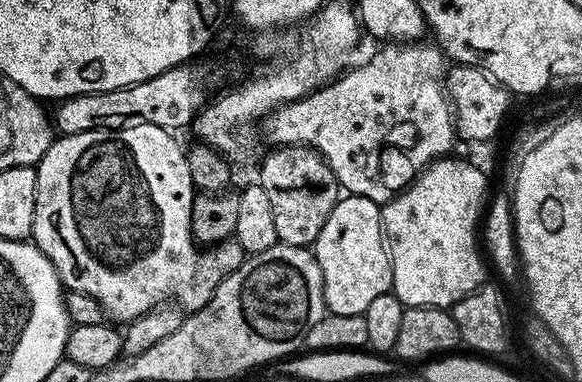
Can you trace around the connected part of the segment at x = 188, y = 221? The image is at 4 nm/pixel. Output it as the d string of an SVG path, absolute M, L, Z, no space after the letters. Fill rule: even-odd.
M141 122L138 126L127 128L99 128L86 130L86 134L70 134L53 139L52 145L40 159L36 169L36 205L34 206L34 226L32 227L31 243L54 266L60 276L61 285L69 292L81 292L94 298L101 306L105 317L112 322L124 320L131 322L145 315L152 308L157 308L165 302L175 301L185 313L197 312L218 290L218 286L246 259L242 246L234 238L221 240L220 243L205 247L201 250L192 238L192 197L194 187L187 165L185 149L180 149L180 144L171 131L159 128L156 125Z

